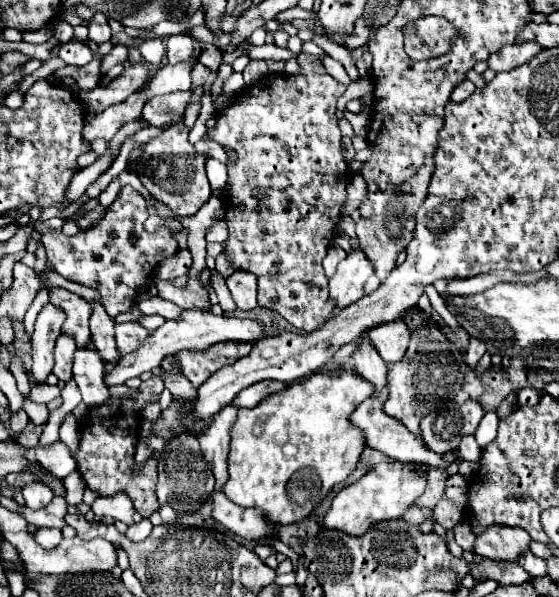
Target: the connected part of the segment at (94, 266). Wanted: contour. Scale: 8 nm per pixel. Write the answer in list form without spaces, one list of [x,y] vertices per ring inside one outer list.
[[[126,185],[94,227],[74,237],[68,237],[60,231],[44,233],[42,243],[48,253],[48,263],[52,263],[56,271],[68,281],[98,291],[100,303],[104,305],[108,315],[116,317],[118,313],[124,313],[134,305],[138,289],[150,283],[158,263],[178,251],[178,243],[166,227],[148,233],[144,229],[144,221],[146,201],[138,191]]]

